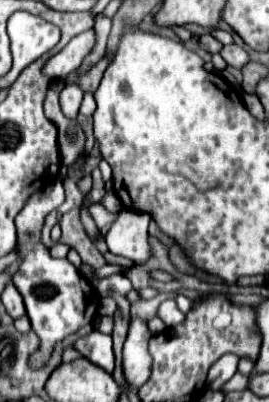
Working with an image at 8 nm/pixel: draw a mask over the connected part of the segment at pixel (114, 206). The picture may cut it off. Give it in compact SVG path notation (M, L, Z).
M106 192L106 194L102 196L100 204L102 204L110 214L118 214L118 212L122 210L122 206L120 206L120 202L118 202L118 198L116 198L114 192Z

